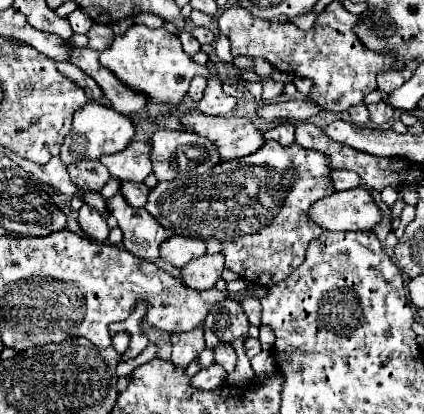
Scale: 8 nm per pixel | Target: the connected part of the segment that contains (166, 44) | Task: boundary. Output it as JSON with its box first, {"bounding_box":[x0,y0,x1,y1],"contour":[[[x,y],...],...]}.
{"bounding_box":[100,25,210,117],"contour":[[[132,25],[126,33],[114,35],[110,47],[100,53],[100,63],[108,67],[122,83],[130,89],[142,91],[148,95],[148,113],[150,117],[158,115],[178,115],[182,109],[180,103],[188,93],[190,79],[194,75],[210,73],[206,65],[196,65],[188,53],[182,51],[178,35],[168,33],[164,27],[148,29],[144,25]]]}

